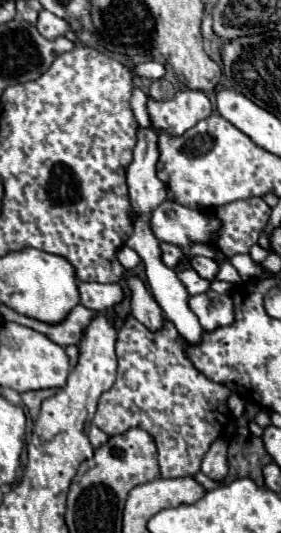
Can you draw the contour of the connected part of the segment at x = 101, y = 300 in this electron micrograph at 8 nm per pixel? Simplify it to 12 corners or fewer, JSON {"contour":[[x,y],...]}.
{"contour":[[80,282],[80,304],[96,312],[120,304],[120,284]]}

